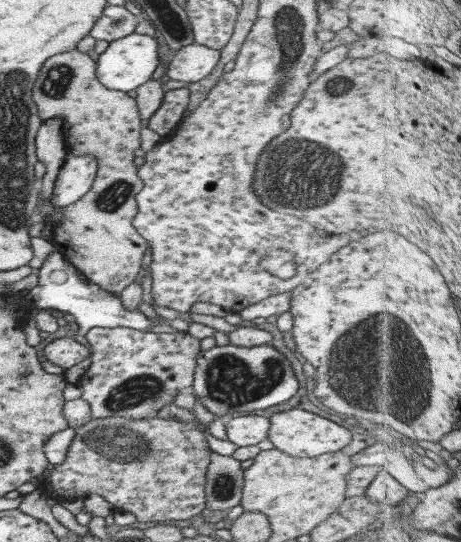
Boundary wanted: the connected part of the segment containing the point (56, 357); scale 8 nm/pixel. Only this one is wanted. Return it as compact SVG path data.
M71 336L54 339L42 349L44 358L60 368L70 368L88 356L86 346L75 341Z

